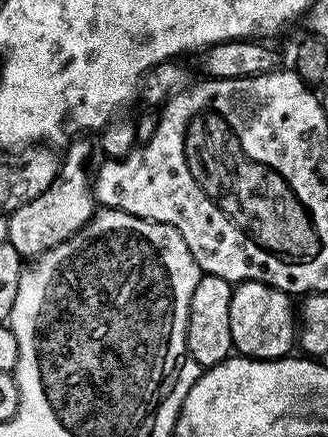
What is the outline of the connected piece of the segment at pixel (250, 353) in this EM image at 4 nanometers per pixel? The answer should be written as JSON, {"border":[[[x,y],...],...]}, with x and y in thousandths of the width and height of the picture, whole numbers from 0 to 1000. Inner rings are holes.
{"border":[[[738,643],[707,664],[701,684],[701,776],[735,817],[838,826],[893,805],[909,780],[909,716],[893,682],[796,643]]]}

